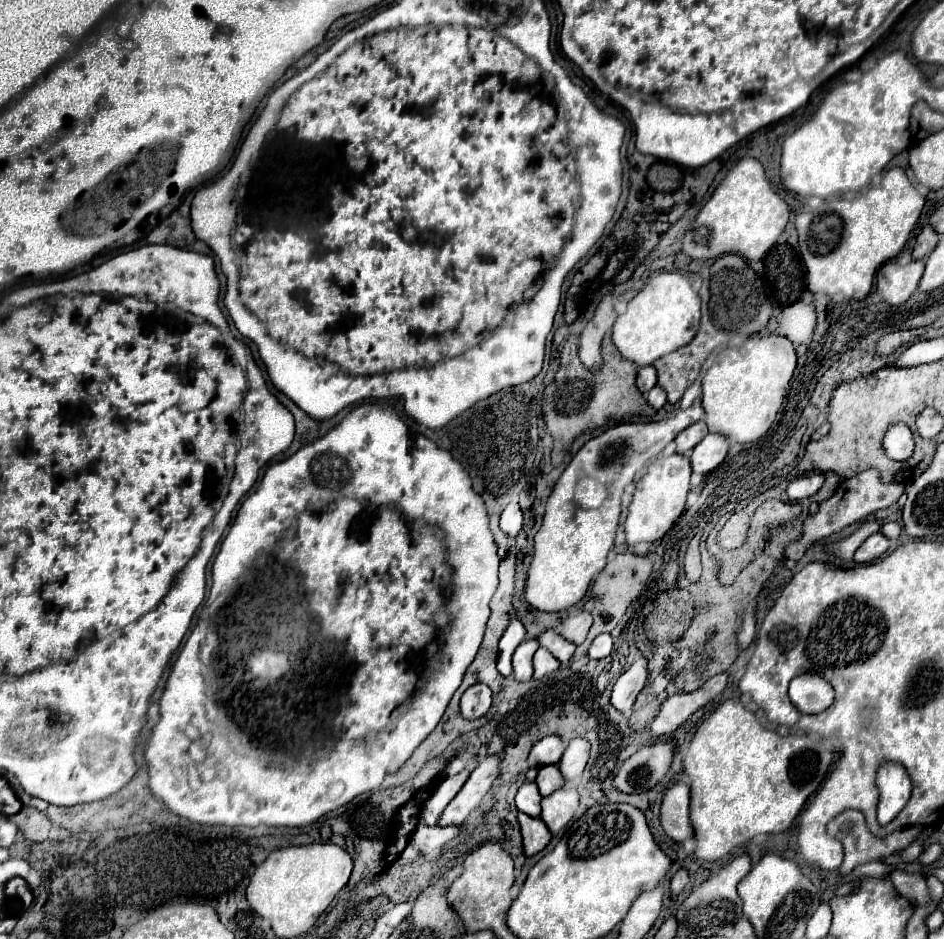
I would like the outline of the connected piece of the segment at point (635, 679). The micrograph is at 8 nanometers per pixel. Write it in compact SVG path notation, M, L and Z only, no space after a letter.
M640 657L614 683L614 689L612 689L612 705L618 711L630 711L632 705L634 705L634 699L638 697L638 693L646 685L646 677L648 677L648 661L644 657Z

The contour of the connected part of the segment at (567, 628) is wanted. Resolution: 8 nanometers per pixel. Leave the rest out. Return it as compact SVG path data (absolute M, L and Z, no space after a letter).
M582 611L582 613L578 613L578 615L570 615L570 617L562 623L562 631L560 631L560 635L566 637L568 641L580 645L580 643L584 643L590 625L592 625L592 617L590 617L590 613Z

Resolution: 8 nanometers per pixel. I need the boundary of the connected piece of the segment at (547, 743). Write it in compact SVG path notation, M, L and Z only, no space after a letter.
M556 735L544 737L532 747L532 751L528 755L528 765L530 767L556 765L560 761L562 753L564 753L564 743L560 737L556 737Z

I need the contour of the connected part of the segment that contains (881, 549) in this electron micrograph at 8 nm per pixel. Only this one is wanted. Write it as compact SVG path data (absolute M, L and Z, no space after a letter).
M874 533L858 547L858 551L854 553L854 561L856 563L872 563L872 561L880 559L888 551L888 547L890 547L890 541L882 533Z

